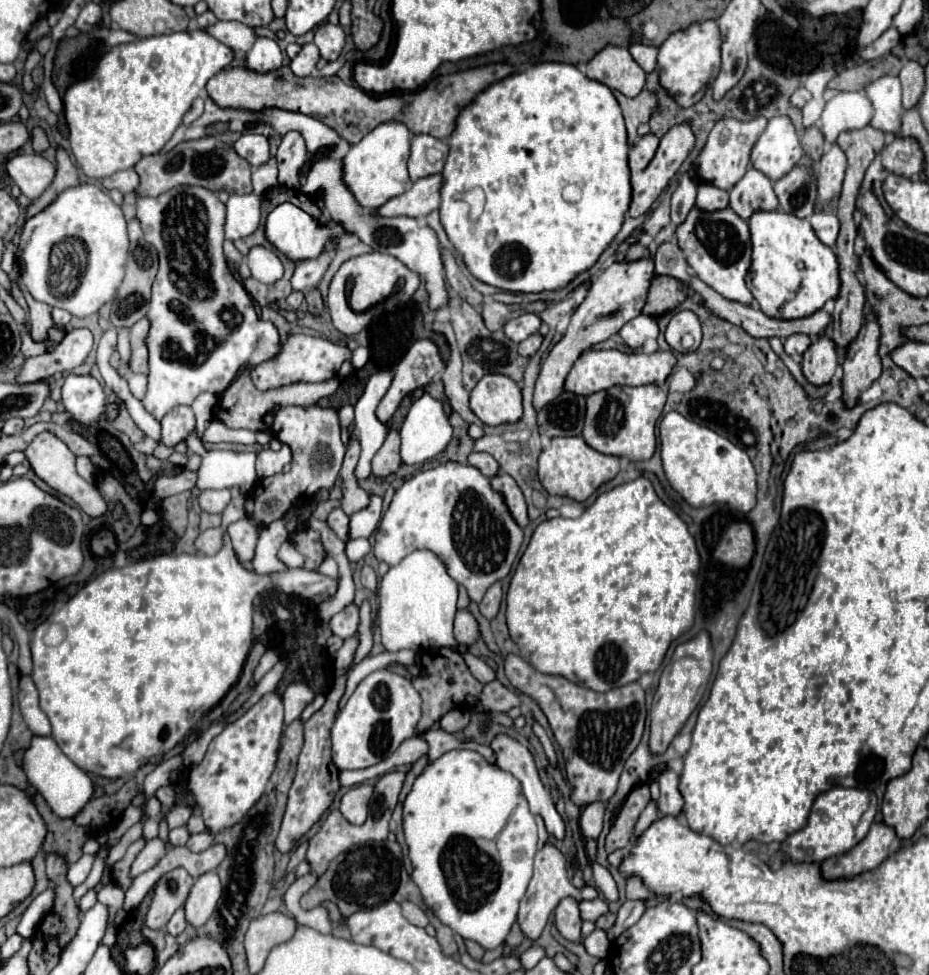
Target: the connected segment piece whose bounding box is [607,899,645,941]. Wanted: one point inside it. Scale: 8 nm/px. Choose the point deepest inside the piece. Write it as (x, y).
(631, 911)

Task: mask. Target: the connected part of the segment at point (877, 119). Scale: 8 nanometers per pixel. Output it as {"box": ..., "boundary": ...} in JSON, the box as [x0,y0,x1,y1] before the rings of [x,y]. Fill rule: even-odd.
{"box":[865,75,901,135],"boundary":[[[885,75],[879,77],[877,81],[869,83],[865,87],[867,97],[873,103],[873,119],[871,119],[871,127],[881,129],[883,133],[893,133],[899,135],[901,131],[901,85],[897,77]]]}

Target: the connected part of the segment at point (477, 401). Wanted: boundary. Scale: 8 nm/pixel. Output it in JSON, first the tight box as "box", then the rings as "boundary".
{"box":[469,375,523,425],"boundary":[[[485,375],[473,387],[469,397],[471,411],[485,425],[501,425],[517,421],[523,413],[521,389],[507,375]]]}

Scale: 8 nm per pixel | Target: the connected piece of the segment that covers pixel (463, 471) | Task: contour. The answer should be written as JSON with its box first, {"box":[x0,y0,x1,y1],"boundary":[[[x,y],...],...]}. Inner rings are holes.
{"box":[373,463,523,603],"boundary":[[[447,463],[447,465],[439,465],[439,467],[413,475],[409,481],[403,483],[401,489],[397,489],[387,513],[383,515],[383,519],[379,523],[373,553],[375,553],[377,561],[385,561],[387,565],[397,565],[411,551],[429,549],[447,563],[449,575],[467,589],[471,601],[479,603],[483,599],[485,591],[495,581],[501,581],[503,577],[507,577],[507,573],[511,571],[511,565],[519,553],[521,543],[523,543],[523,531],[509,515],[509,511],[503,503],[503,497],[491,489],[489,479],[483,477],[471,465]]]}

